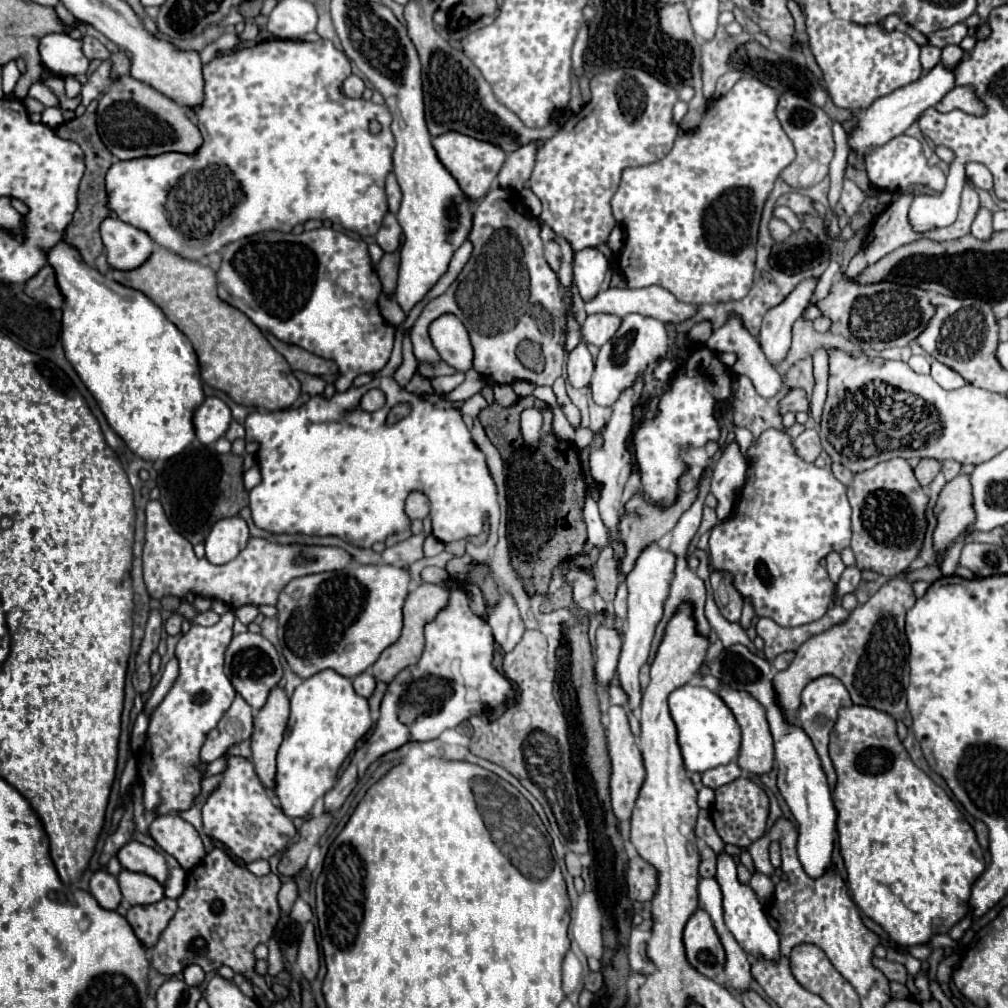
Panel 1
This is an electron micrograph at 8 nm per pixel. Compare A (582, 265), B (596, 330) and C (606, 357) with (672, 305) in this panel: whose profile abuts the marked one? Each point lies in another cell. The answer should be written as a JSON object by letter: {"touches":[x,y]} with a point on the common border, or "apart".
{"A":{"touches":[596,295]},"B":{"touches":[606,313]},"C":{"touches":[645,315]}}

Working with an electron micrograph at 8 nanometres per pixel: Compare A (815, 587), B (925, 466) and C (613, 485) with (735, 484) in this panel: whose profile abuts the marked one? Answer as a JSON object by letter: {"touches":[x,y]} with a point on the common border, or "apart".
{"A":{"touches":[738,494]},"B":"apart","C":"apart"}

